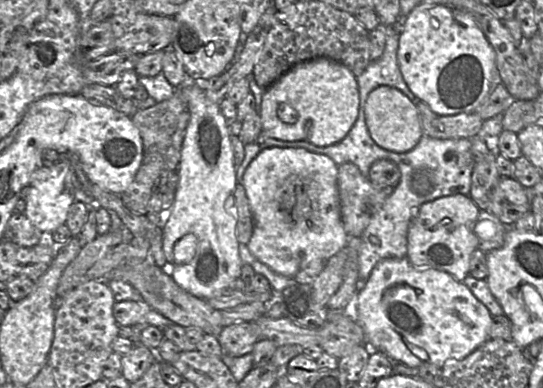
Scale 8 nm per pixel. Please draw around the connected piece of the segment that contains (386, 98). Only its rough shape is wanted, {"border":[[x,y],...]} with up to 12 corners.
{"border":[[374,88],[364,112],[370,137],[407,152],[423,134],[416,105]]}

